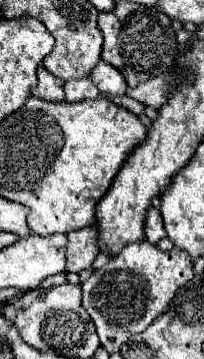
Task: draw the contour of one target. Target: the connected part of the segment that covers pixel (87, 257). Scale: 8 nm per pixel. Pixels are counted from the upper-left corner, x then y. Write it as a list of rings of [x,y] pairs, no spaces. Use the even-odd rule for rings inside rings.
[[[84,228],[68,234],[68,248],[66,248],[66,272],[80,274],[82,270],[88,270],[98,254],[98,232],[96,228]]]

